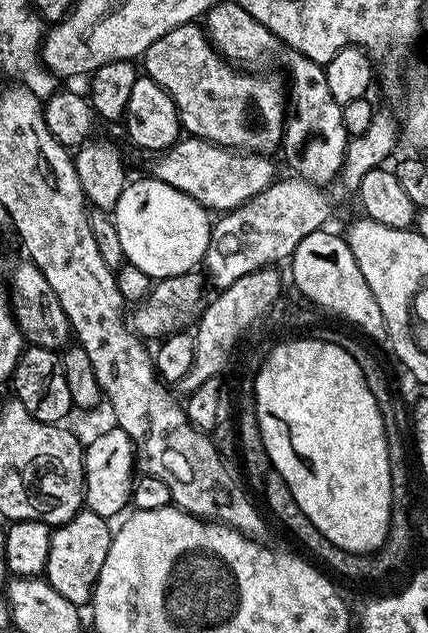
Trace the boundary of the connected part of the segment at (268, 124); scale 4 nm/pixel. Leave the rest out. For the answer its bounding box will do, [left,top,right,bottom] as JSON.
[143,22,287,153]

